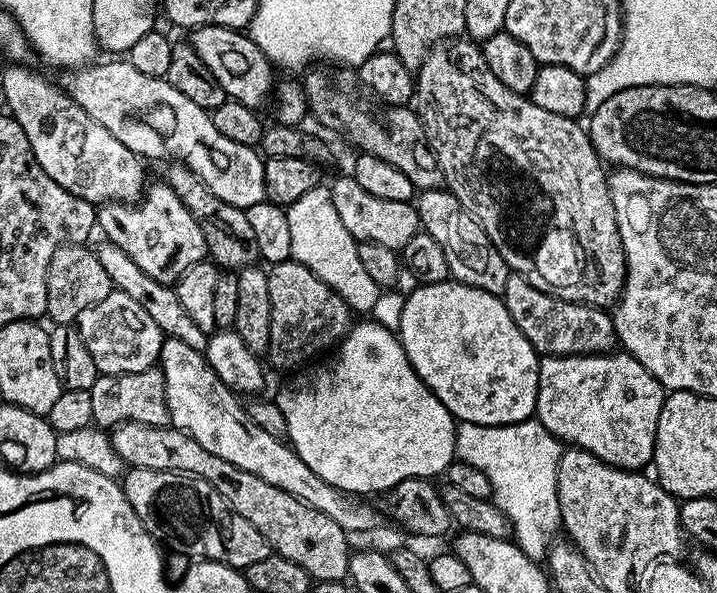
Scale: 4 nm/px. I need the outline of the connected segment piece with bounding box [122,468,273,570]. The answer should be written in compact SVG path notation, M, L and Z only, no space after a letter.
M128 468L122 476L122 487L142 526L165 549L173 548L184 556L196 556L192 558L197 561L213 560L241 570L273 555L272 547L258 534L258 529L233 510L226 498L201 476Z

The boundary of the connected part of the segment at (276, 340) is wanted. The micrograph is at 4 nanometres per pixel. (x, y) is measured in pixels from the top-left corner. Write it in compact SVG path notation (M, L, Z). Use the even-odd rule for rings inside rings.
M295 259L284 260L281 264L273 264L267 269L270 286L270 346L266 353L269 365L276 368L292 368L295 364L307 365L311 356L319 354L323 348L331 349L339 345L348 335L354 323L354 312L347 301L343 300L330 286Z

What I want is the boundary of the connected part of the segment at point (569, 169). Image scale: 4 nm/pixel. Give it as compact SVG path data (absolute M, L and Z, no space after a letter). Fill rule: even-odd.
M468 38L441 42L424 59L422 66L418 69L418 83L414 88L414 108L424 124L428 144L432 147L432 153L438 158L438 166L442 166L444 171L447 191L453 192L458 202L462 202L462 206L466 206L469 214L480 223L482 230L486 230L490 242L494 242L498 254L502 254L509 269L517 276L526 277L530 286L551 296L557 296L575 304L589 304L595 308L611 309L620 299L620 293L624 291L624 278L628 274L628 268L624 265L624 247L618 234L614 202L608 189L609 173L599 154L594 150L585 125L580 124L571 116L550 114L550 110L542 110L542 106L538 106L527 95L502 86L502 82L494 78L494 70L486 66L486 58L481 45Z

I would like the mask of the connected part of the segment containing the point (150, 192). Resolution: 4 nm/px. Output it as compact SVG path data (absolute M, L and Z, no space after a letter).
M157 182L149 183L145 187L144 195L135 202L109 202L99 205L96 214L99 231L107 240L114 242L121 250L126 250L130 258L134 258L145 274L150 274L154 282L175 285L182 276L198 261L208 256L206 238L202 238L202 228L182 206L182 200L169 184Z

